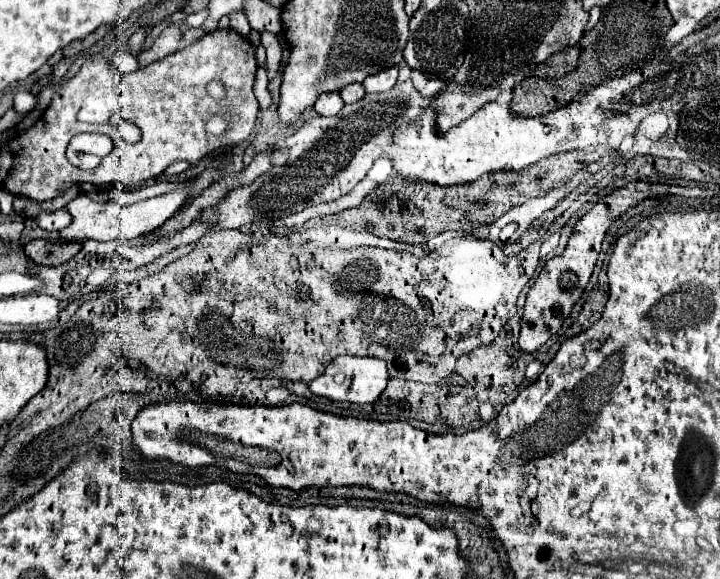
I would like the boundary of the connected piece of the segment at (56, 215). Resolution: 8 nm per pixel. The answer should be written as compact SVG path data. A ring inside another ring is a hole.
M57 209L51 213L41 213L37 217L33 217L33 221L47 231L59 231L63 227L67 227L71 223L71 215L65 209Z

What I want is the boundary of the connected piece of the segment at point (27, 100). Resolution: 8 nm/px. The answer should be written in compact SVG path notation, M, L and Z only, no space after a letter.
M17 93L15 95L15 111L17 115L27 115L35 107L35 97L31 93Z

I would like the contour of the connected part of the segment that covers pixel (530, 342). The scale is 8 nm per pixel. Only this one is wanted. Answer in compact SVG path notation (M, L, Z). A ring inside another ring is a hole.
M633 181L627 187L615 189L611 195L603 197L603 201L599 201L587 215L583 215L577 221L563 255L553 257L551 261L545 263L545 267L541 269L539 277L535 279L533 287L527 293L525 311L523 311L523 317L521 317L521 333L519 333L519 347L525 353L537 351L551 335L555 335L559 331L565 317L569 317L573 305L581 297L581 293L583 293L583 289L585 289L585 285L587 285L587 281L593 273L593 267L595 267L599 251L601 251L603 237L607 235L613 221L619 215L623 215L627 209L639 205L641 201L651 199L651 197L663 197L663 195L677 195L677 197L691 199L691 197L699 197L699 189L685 189L685 187L677 187L677 185L661 185L661 183L647 183L647 181Z

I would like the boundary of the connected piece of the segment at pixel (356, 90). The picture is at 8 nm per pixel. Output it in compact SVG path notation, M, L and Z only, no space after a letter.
M351 83L351 85L347 85L347 87L341 89L341 97L343 97L345 103L355 103L355 101L359 101L363 95L365 95L363 83Z

